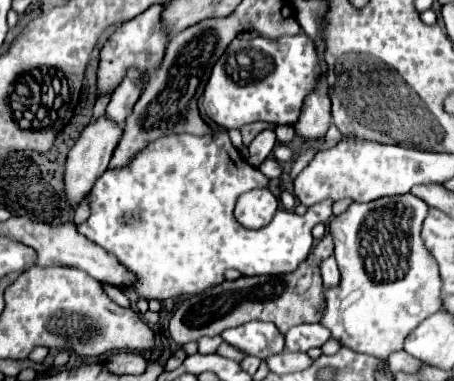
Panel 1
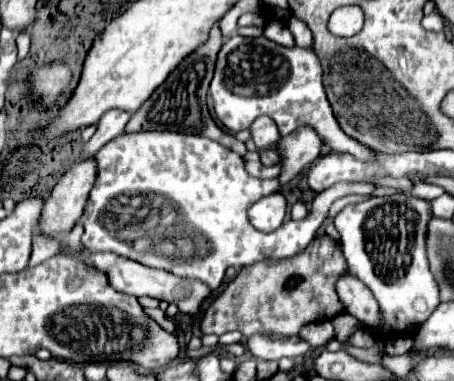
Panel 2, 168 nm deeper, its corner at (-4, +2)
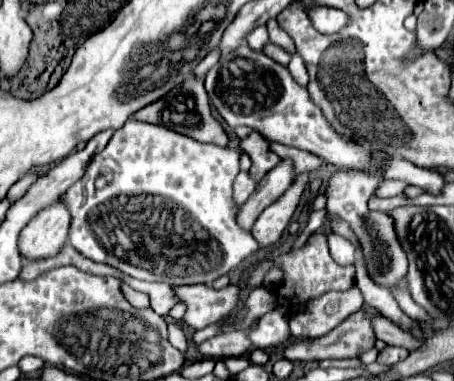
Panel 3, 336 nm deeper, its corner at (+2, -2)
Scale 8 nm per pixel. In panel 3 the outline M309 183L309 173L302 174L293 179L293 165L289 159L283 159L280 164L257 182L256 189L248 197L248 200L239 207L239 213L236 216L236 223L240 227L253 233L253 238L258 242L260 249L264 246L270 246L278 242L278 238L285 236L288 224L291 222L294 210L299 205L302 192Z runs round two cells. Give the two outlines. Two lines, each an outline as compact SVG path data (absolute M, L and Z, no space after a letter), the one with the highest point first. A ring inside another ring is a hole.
M283 159L280 164L257 182L256 189L248 197L248 200L239 207L236 223L249 233L253 231L254 221L258 219L261 212L270 206L281 194L290 189L293 183L293 165L289 159Z
M309 173L293 179L290 189L281 194L276 202L267 206L253 224L253 238L258 242L260 249L278 242L278 238L285 236L288 224L291 222L294 210L299 205L302 192L309 183Z

